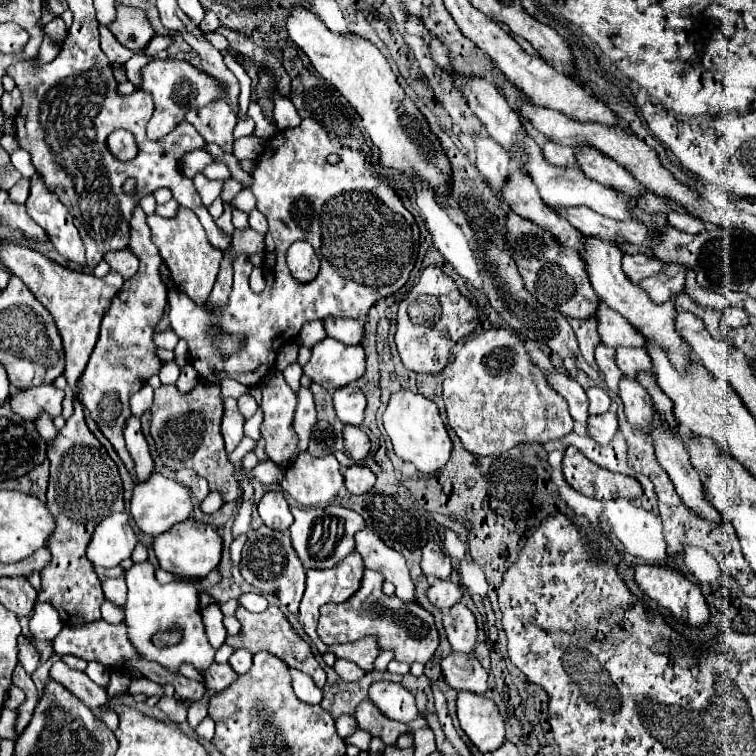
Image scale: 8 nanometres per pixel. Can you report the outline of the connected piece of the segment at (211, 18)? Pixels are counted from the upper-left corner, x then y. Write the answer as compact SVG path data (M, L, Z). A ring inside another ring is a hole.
M206 9L206 15L204 15L202 23L200 23L200 29L202 29L204 33L210 33L210 31L216 31L218 27L220 27L220 21L218 21L218 15L216 15L214 11Z

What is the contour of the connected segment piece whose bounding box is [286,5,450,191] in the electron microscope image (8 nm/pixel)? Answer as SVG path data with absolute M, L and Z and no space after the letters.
M302 5L290 7L286 29L288 37L310 57L314 69L358 111L366 133L380 147L382 165L404 171L410 179L416 173L436 191L444 191L444 187L450 185L450 165L440 143L436 141L436 135L430 131L426 119L416 109L412 99L406 97L398 85L386 57L368 39L354 33L332 33L312 11Z

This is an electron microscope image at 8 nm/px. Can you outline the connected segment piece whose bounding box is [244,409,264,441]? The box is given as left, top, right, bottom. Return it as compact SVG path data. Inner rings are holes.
M260 409L250 417L250 419L246 419L246 423L244 423L244 433L248 435L248 437L252 437L254 441L258 441L260 439L260 425L262 425L262 419L264 419L264 415L260 415Z

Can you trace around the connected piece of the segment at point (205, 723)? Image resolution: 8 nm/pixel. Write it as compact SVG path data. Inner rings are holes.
M204 717L202 719L202 723L196 727L196 733L200 735L200 737L204 737L204 739L212 739L214 737L214 723L212 723L212 719L210 717Z

